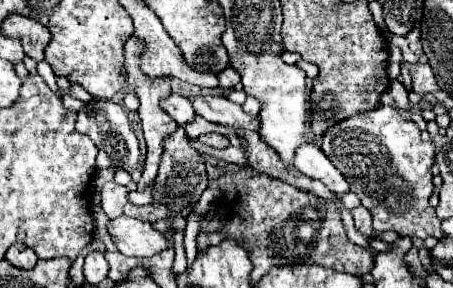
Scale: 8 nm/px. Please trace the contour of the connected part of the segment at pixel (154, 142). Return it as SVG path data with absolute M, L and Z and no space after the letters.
M130 37L126 41L124 47L124 57L126 57L126 69L128 69L128 85L136 91L138 99L140 99L140 107L138 107L138 115L142 121L142 129L144 129L144 139L146 139L146 147L148 147L148 155L146 155L146 163L144 163L144 171L142 171L142 179L138 181L138 187L148 187L154 183L156 175L158 175L158 165L162 159L162 141L166 139L166 135L172 135L174 129L178 129L178 125L174 123L174 119L162 111L160 107L160 99L164 99L166 95L170 95L170 79L166 81L150 81L142 71L140 71L140 41L136 37Z

